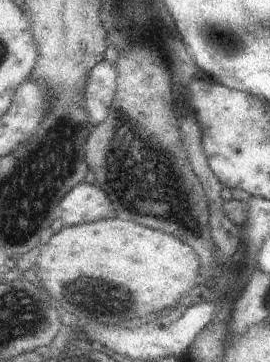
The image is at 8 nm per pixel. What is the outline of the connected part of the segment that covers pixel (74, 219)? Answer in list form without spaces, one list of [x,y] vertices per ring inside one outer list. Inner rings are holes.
[[[90,179],[79,182],[59,203],[65,225],[89,223],[99,219],[113,219],[115,211],[109,197],[101,187]]]

